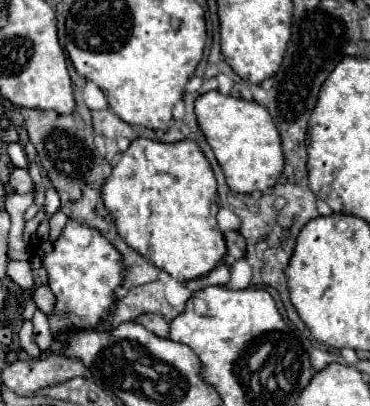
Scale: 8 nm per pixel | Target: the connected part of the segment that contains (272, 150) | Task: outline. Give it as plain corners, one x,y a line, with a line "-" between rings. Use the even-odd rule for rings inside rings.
208,91
196,99
194,111
198,125
208,145
212,147
224,171
226,183
232,191
236,193
266,191
276,183
280,171
284,169
280,135
276,131
276,125
272,123
272,117
260,103
224,95
220,91

